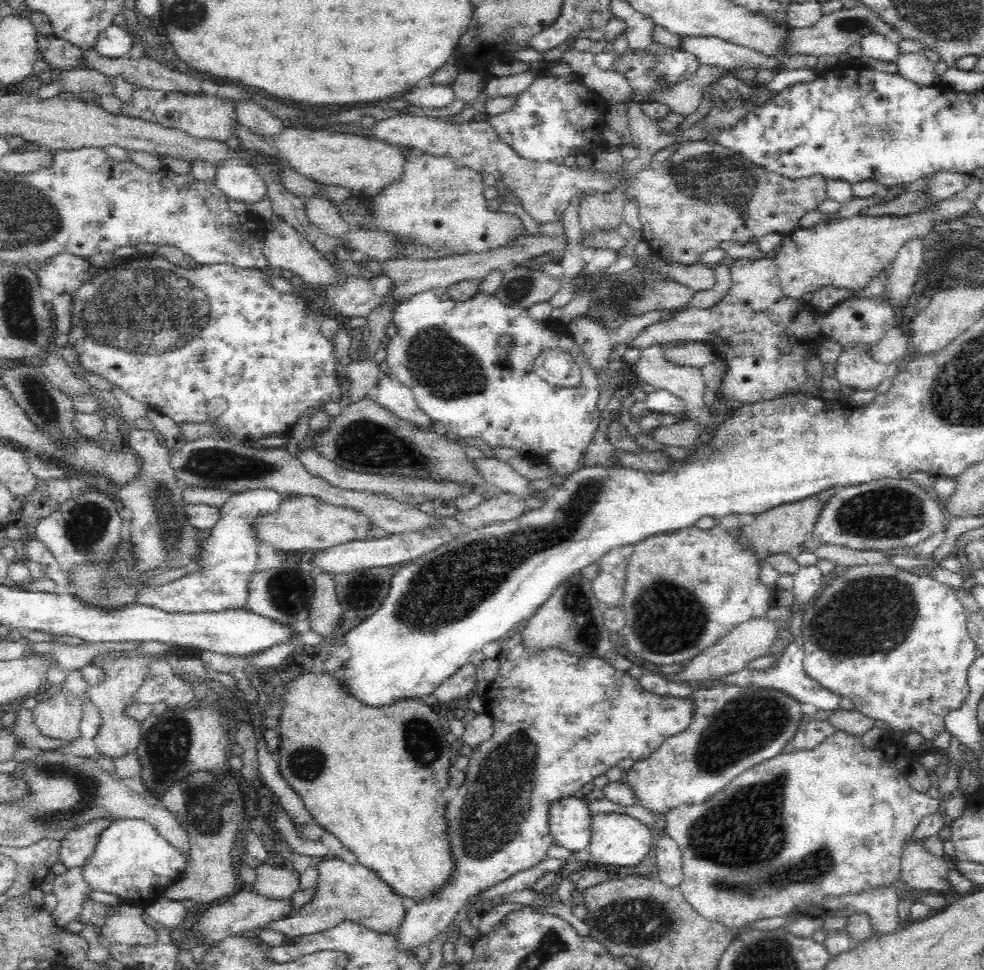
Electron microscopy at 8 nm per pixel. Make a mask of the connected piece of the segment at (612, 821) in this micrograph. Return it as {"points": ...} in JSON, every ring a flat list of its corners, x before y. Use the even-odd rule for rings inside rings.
{"points":[[598,813,592,816,592,836,588,846,590,864,611,864,614,866,636,866,648,856,654,847,652,830,633,816,614,813]]}

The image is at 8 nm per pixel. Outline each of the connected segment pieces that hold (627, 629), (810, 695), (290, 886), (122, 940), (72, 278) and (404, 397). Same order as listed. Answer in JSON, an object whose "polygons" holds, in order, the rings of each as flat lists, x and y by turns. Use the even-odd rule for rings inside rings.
{"polygons":[[[694,525,680,530,656,534,656,536,651,536,633,545,633,551,626,569,624,596,620,604,625,612,625,625,620,630,621,648,627,648,631,654,655,665,686,664,691,658,700,654,708,646,712,646,719,638,722,638,741,622,749,618,765,617,768,609,771,606,775,606,775,599,771,595,772,587,766,586,760,581,760,566,758,562,759,558,757,556,740,546,735,541,735,537,730,535,727,530,719,527,719,525,712,526,710,530,706,531]],[[787,638,783,643,779,659,774,666,770,666,767,669,755,670,749,670,748,667,744,667,738,672,720,675,720,682,744,685,744,687,774,687,774,689,780,689,800,702,814,704,818,709,824,711,836,710,838,708,838,702,840,702,840,694,828,688,824,688,816,679,810,677,810,675,804,671,803,658,804,651,800,650,795,643]],[[253,863,256,870,254,888,260,894,277,899,287,899,300,888,302,873,289,865]],[[121,903,118,910,107,919,106,927,100,935,111,944,144,947,157,945,158,932,142,921,143,912,140,906]],[[70,253,51,256,46,264,37,270,42,289,50,289,54,294,68,291,71,294,83,283,83,277,90,270,89,262]],[[389,372,382,373,378,379,373,398,395,415,430,430,432,420,420,410,412,391,396,380]]]}

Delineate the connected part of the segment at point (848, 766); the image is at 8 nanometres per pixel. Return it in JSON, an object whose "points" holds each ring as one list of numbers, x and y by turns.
{"points":[[837,730,832,736,821,740,814,748,806,747,777,754,771,759,763,760,743,770,720,791,709,796,700,804,681,804,671,808,662,818,664,830,682,851,682,870,684,876,679,884,681,894,707,920,718,921,729,928,739,931,746,924,768,918,786,916,822,916,821,900,826,895,843,895,854,891,871,889,876,885,891,883,900,872,901,852,906,840,914,832,917,824,928,815,937,814,940,801,927,794,916,792,906,780,906,768,916,761,917,753,906,750,902,742,894,742,892,738,884,744,864,745,861,736]]}

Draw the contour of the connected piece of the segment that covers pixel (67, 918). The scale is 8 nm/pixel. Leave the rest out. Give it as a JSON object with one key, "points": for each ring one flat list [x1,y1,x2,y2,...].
{"points":[[81,866,68,867,66,872,58,875,53,883,52,892,57,898,57,907,50,913,60,930,65,930,70,922,77,921,84,901,92,892,90,883,84,877]]}

